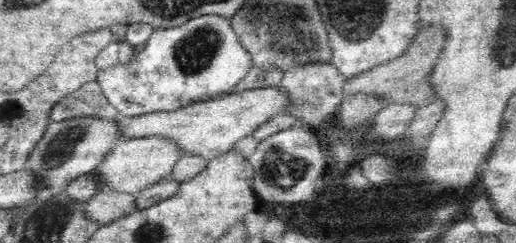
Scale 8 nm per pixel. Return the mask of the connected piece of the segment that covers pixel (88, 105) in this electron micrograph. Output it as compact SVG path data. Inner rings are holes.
M92 81L56 102L50 112L50 122L63 122L79 116L116 120L119 113L103 94L99 82Z

